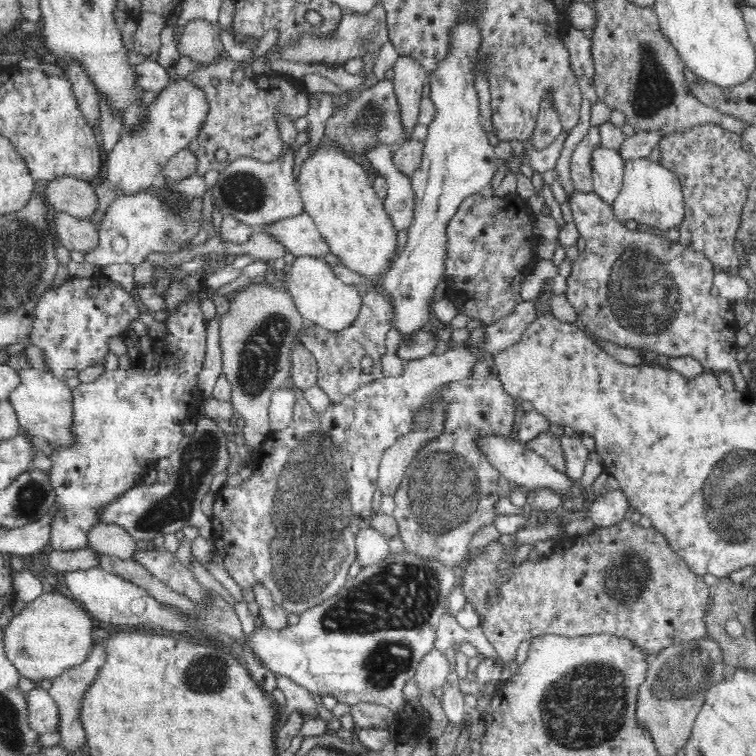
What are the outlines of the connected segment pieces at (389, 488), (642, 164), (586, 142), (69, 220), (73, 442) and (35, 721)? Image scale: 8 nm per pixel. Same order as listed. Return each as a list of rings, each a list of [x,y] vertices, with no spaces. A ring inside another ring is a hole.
[[[426,431],[408,432],[382,453],[377,477],[377,490],[382,496],[396,494],[410,458],[414,457],[420,442],[424,442],[428,436],[430,433]]]
[[[650,157],[623,158],[623,185],[618,198],[611,206],[614,219],[620,225],[628,220],[648,224],[654,230],[672,233],[678,229],[682,214],[684,214],[684,199],[678,176],[661,162]]]
[[[591,128],[570,156],[570,176],[576,193],[592,193],[592,153],[598,146],[597,128]]]
[[[53,212],[52,219],[58,241],[69,251],[78,250],[86,254],[98,248],[99,229],[91,220],[79,219],[64,212]]]
[[[20,369],[21,383],[9,396],[17,412],[23,432],[39,442],[48,442],[49,451],[54,449],[77,449],[77,434],[73,431],[74,405],[73,391],[66,380],[58,378],[51,371],[40,369]]]
[[[36,686],[29,692],[29,719],[31,725],[40,733],[48,734],[59,730],[60,713],[57,702]]]

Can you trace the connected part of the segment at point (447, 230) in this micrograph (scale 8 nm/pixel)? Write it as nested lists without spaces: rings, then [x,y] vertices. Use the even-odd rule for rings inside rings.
[[[480,191],[464,196],[456,212],[444,224],[444,244],[442,244],[442,280],[446,283],[446,295],[454,303],[456,315],[462,314],[468,320],[476,320],[490,326],[510,316],[517,304],[522,302],[520,290],[524,278],[534,269],[539,238],[534,235],[536,215],[527,200],[518,193],[504,196],[483,196]]]

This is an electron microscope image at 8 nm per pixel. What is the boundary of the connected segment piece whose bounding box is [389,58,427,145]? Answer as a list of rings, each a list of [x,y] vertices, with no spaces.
[[[399,58],[389,75],[393,81],[394,98],[403,131],[402,140],[398,145],[406,144],[419,124],[422,84],[427,79],[426,73],[416,62],[408,58]]]

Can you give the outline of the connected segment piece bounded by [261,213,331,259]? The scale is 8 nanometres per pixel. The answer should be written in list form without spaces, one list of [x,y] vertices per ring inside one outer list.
[[[306,213],[299,214],[294,218],[287,218],[261,228],[262,231],[274,236],[282,245],[287,248],[287,252],[298,256],[316,257],[324,259],[331,253],[329,244],[318,232],[312,217]]]

